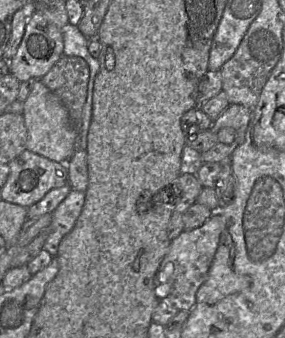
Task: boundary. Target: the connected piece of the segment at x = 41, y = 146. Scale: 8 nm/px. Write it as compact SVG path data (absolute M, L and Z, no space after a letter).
M36 79L23 104L22 115L27 128L26 149L56 162L66 163L76 151L76 140L79 135L72 126L67 108L41 79Z

